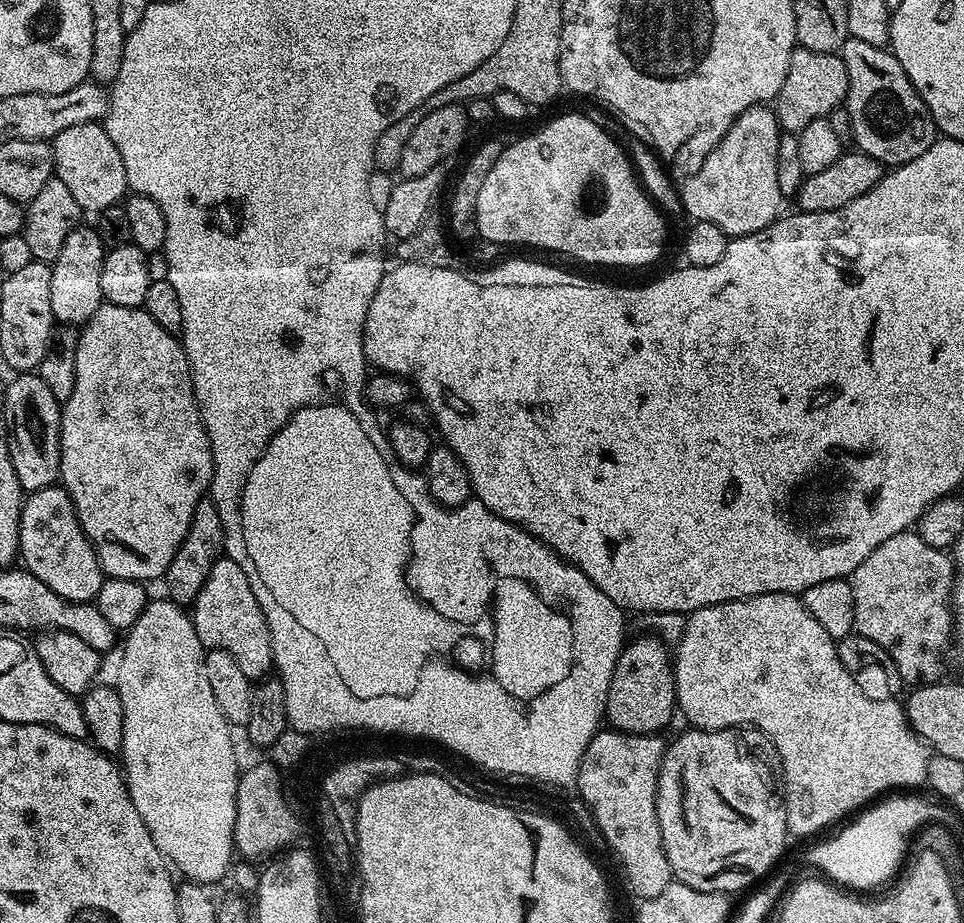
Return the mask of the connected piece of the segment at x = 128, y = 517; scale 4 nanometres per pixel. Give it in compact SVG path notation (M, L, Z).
M103 303L100 308L83 325L76 342L76 377L74 394L63 401L60 414L60 479L59 483L70 494L74 510L80 519L80 525L96 549L100 560L100 569L105 577L113 580L148 580L159 581L167 572L178 546L186 538L192 525L194 510L198 502L205 499L212 483L212 447L210 438L204 429L200 417L200 407L196 404L196 395L192 389L192 375L188 359L184 353L183 343L173 333L162 330L154 318L143 307L127 308L117 304Z

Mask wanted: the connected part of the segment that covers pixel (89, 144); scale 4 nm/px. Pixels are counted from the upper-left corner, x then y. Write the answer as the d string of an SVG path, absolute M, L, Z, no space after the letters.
M103 123L70 126L70 130L62 130L50 143L55 179L66 182L70 194L74 194L74 202L78 202L85 213L99 214L125 199L129 191L126 166L122 166L122 154L118 154L118 146L110 142Z

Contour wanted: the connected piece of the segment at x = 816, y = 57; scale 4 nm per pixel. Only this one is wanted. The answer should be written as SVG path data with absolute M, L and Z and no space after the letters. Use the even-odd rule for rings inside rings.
M797 46L790 54L786 82L774 101L776 120L784 132L800 133L810 122L827 118L848 99L848 75L844 60L835 52L815 52Z

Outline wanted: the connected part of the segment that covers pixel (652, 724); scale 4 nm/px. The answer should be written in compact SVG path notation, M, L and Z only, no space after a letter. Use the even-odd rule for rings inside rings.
M655 634L643 635L638 637L637 640L629 639L622 651L620 651L620 657L610 682L604 714L607 723L612 723L609 725L617 732L651 736L663 733L665 731L663 728L667 729L671 725L672 716L678 710L676 706L676 674L669 645Z

